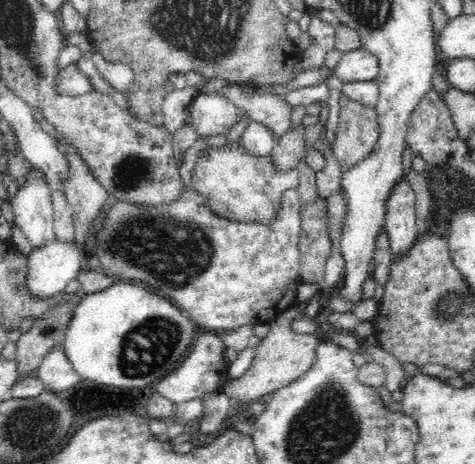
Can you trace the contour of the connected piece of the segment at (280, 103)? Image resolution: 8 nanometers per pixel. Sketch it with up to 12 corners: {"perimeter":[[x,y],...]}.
{"perimeter":[[283,92],[253,93],[243,103],[251,119],[277,137],[292,129],[294,107]]}

